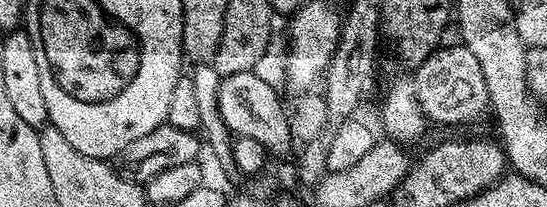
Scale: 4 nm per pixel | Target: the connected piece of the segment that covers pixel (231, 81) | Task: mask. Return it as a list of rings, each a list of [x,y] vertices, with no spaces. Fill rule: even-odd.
[[[245,71],[223,75],[220,81],[218,104],[220,117],[224,117],[224,125],[234,137],[252,137],[266,147],[273,156],[286,155],[290,151],[292,136],[290,133],[290,116],[287,108],[282,108],[279,88],[268,85],[257,73]]]

